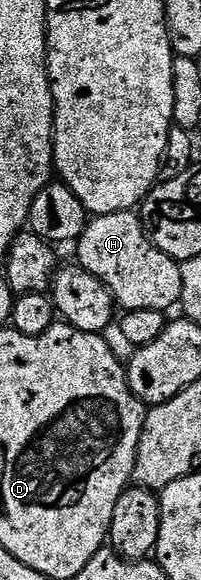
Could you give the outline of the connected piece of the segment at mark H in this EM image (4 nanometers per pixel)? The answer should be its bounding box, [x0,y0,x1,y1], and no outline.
[75,210,183,312]

